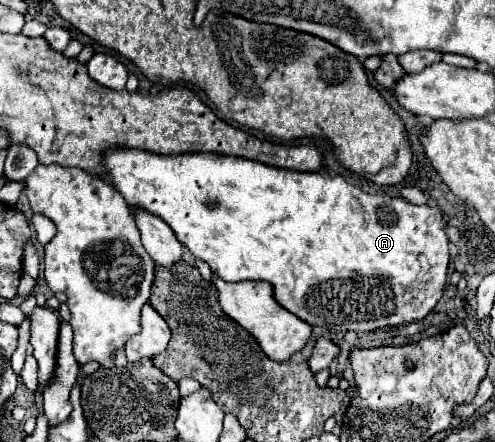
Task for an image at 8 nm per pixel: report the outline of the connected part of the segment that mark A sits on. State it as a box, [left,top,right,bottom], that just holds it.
[103,146,449,334]

